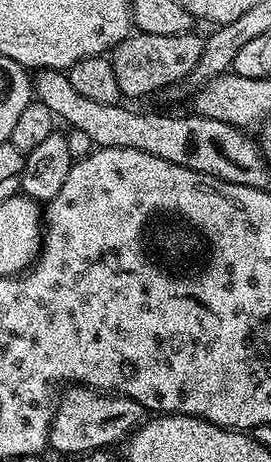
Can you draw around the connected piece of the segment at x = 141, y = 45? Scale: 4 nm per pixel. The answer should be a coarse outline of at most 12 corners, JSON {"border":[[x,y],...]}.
{"border":[[132,32],[110,50],[123,97],[170,90],[197,67],[198,32]]}

